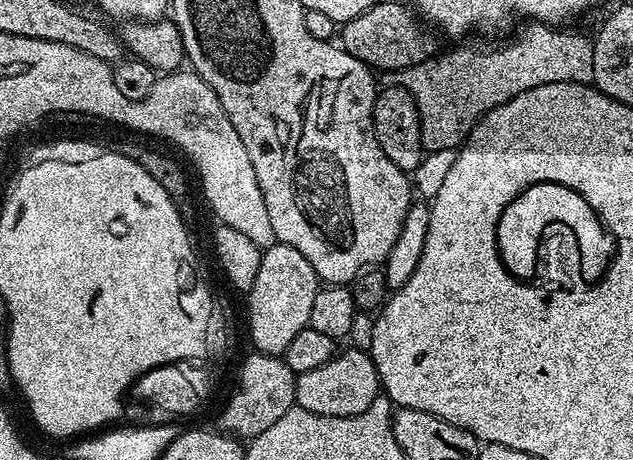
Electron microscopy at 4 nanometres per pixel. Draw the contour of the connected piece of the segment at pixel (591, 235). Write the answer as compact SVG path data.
M534 184L507 203L497 222L497 246L503 264L518 279L528 276L535 260L535 240L539 240L543 224L551 224L551 220L564 220L579 232L579 241L583 244L583 272L587 272L587 276L599 276L599 268L607 264L607 252L611 252L615 238L603 227L603 221L581 194L560 184Z

